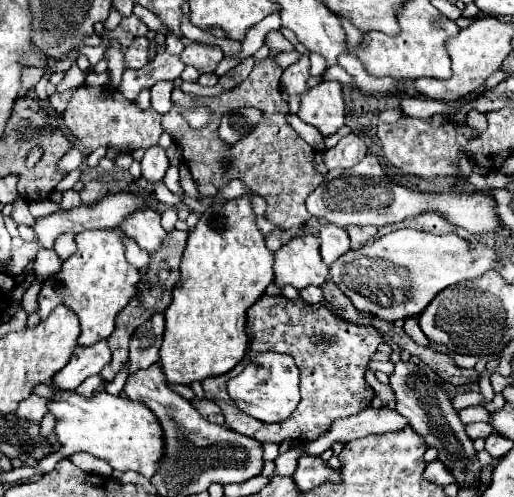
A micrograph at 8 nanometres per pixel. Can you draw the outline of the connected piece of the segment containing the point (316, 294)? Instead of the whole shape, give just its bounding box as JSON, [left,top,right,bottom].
[299,286,321,304]

